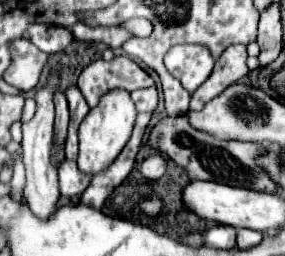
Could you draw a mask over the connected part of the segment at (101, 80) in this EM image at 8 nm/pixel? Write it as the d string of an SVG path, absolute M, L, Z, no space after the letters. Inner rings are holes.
M124 55L114 57L112 61L98 59L90 63L78 77L78 89L90 107L96 107L98 101L114 89L124 89L130 93L146 87L152 87L150 75Z

